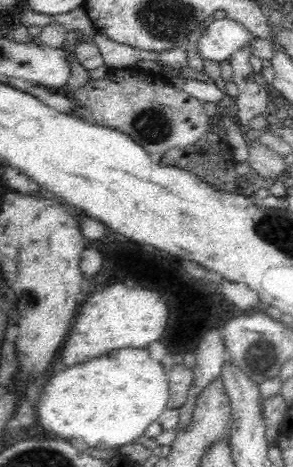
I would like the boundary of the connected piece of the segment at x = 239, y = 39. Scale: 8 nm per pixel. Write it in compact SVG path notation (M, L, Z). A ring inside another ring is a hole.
M229 17L217 19L201 34L198 42L201 57L207 60L223 62L237 50L253 44L257 38L245 25Z

